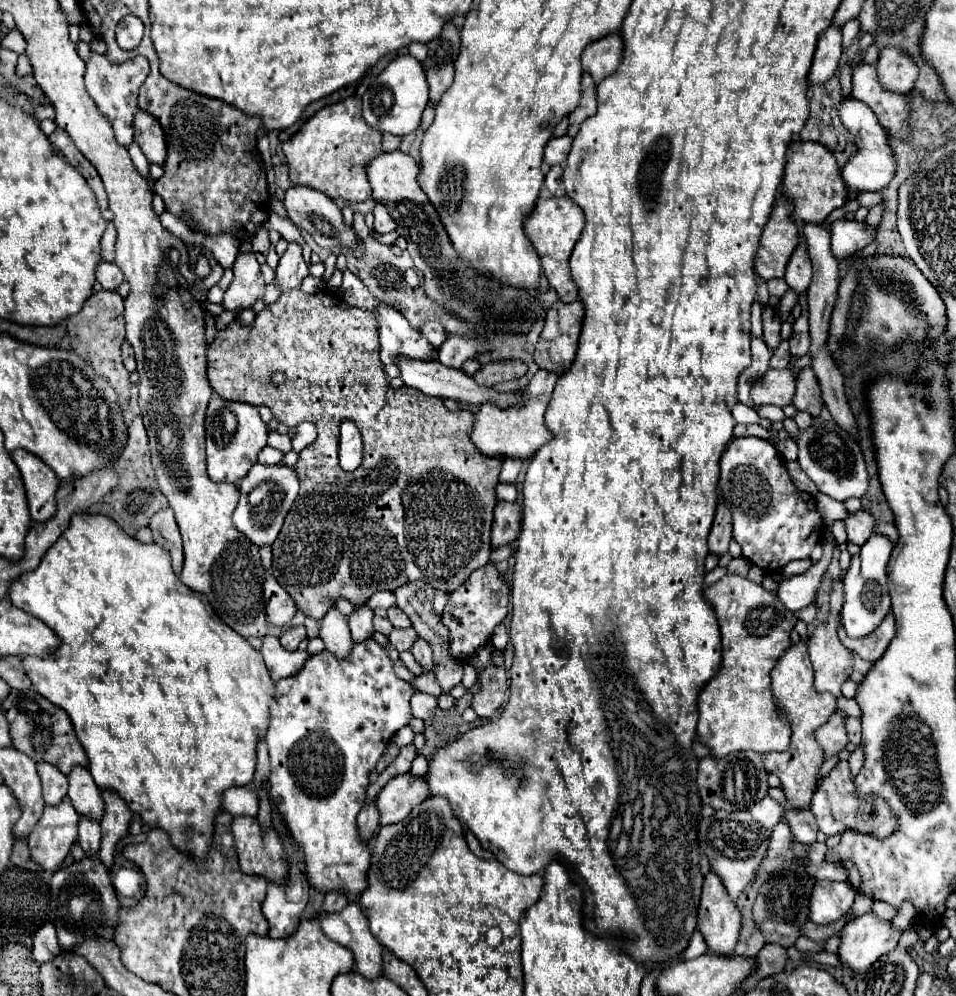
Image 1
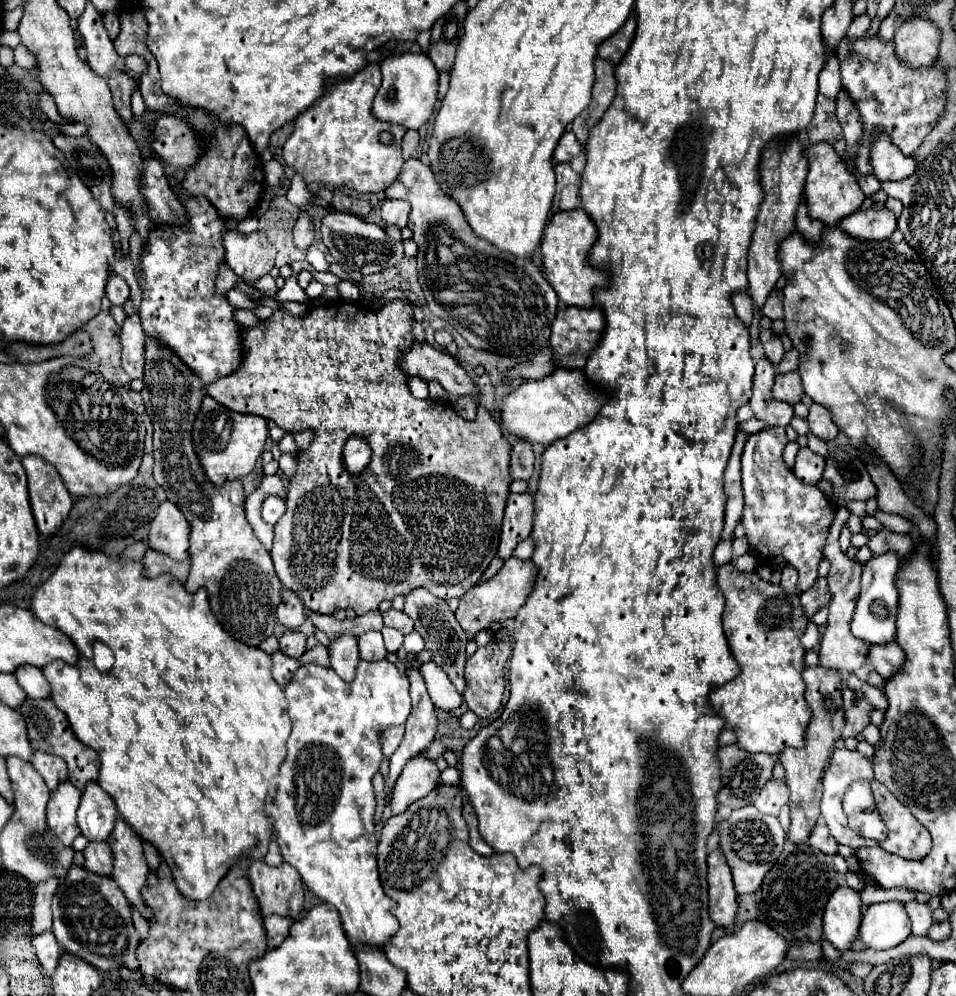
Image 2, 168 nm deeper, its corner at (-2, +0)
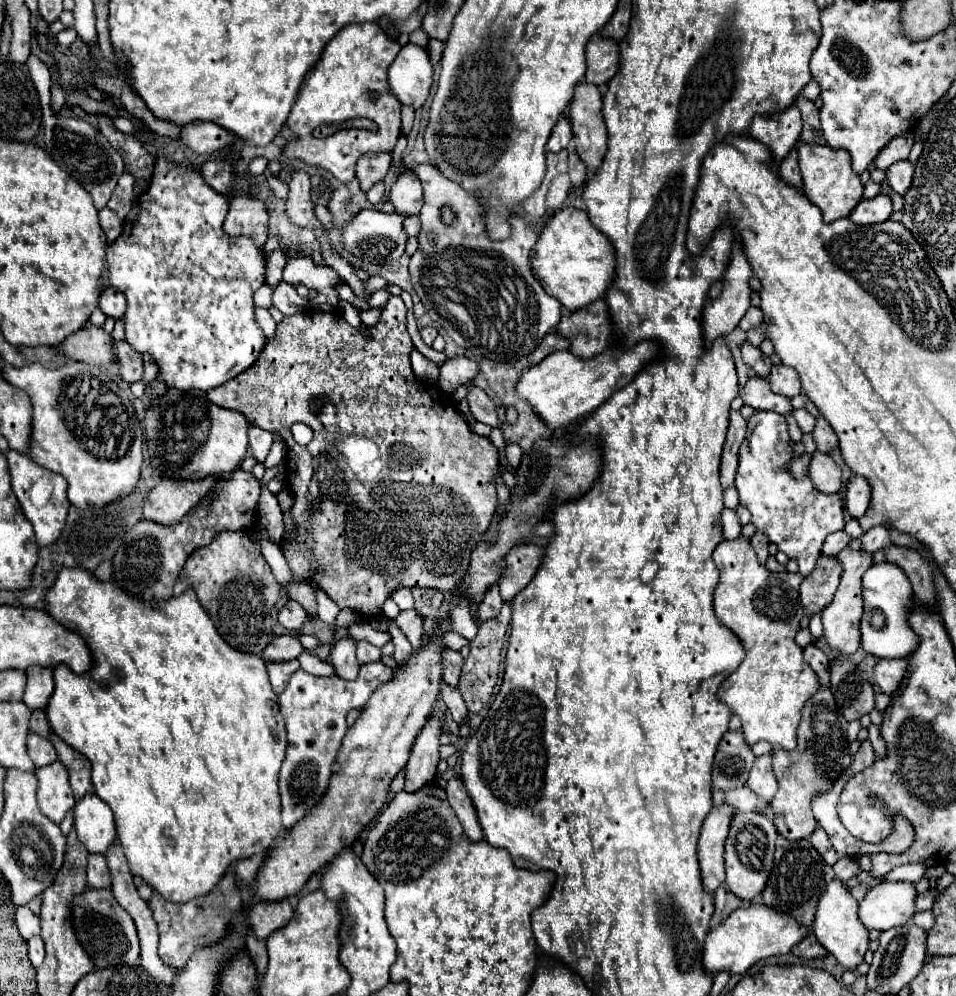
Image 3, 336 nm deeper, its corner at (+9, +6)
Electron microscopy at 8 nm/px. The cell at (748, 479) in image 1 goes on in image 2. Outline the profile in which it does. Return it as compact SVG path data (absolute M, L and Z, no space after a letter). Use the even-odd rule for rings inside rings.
M766 427L748 437L742 453L742 487L746 499L742 523L750 539L750 551L766 565L782 555L800 575L798 591L806 591L818 579L818 563L824 557L822 549L836 515L836 505L818 487L804 485L794 477L782 459L786 443L784 427Z

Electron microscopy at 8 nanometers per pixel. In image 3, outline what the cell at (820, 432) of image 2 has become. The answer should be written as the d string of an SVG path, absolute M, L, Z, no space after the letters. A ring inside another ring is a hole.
M823 415L817 417L817 423L815 423L815 429L813 429L811 435L817 443L817 449L823 451L823 453L829 453L831 449L837 447L837 435L835 435L835 431L831 429L831 425L827 423L827 419Z

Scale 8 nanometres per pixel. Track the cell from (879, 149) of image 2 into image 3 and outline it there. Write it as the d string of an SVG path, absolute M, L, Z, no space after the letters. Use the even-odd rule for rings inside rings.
M895 161L885 173L887 173L889 185L891 185L899 195L903 195L903 193L909 189L909 185L911 185L913 163L911 163L911 161Z

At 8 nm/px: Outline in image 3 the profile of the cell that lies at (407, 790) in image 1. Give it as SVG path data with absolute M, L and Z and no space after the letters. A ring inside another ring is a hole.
M429 719L421 733L417 735L411 757L405 765L405 791L413 793L425 787L437 771L439 763L439 733L441 733L441 721Z

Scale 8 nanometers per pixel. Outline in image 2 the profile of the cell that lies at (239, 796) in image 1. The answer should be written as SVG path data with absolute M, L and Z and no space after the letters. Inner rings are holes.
M360 661L356 679L342 681L334 669L324 669L316 663L302 665L292 683L284 689L288 711L292 717L292 733L286 743L288 755L280 767L278 791L274 797L276 811L276 841L284 861L298 869L308 889L322 901L340 911L344 933L352 947L370 945L384 947L398 933L398 919L392 915L394 901L384 893L376 867L376 835L374 835L374 791L372 777L384 759L380 749L380 729L402 725L410 715L408 677L394 663Z

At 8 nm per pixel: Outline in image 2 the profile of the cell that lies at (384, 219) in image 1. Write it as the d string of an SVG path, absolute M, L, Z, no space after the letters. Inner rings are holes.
M386 199L382 205L382 219L386 225L398 225L400 229L406 227L408 213L410 213L410 205L406 201Z

